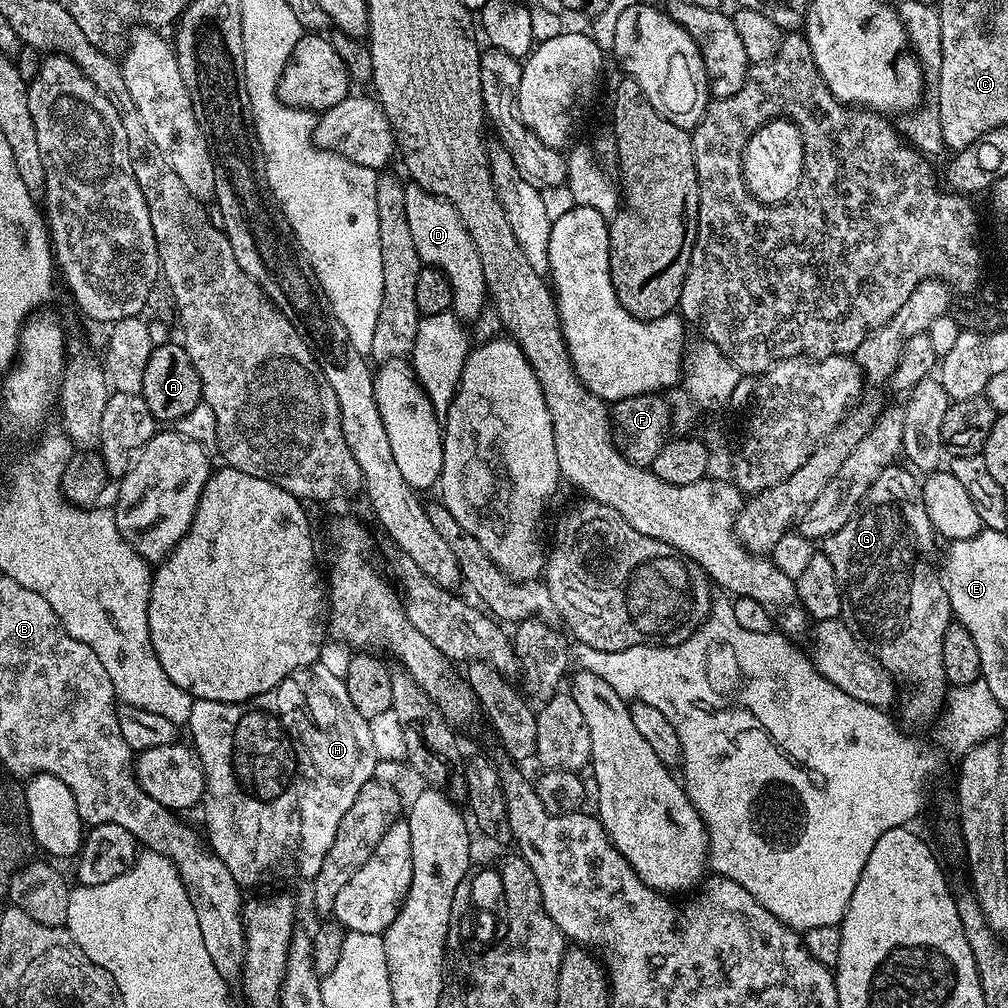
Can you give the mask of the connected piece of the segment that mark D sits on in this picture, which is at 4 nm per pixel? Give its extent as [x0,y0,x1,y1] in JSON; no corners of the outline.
[404,182,490,322]

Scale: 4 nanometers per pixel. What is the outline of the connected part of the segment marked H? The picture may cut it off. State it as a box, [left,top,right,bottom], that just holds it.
[186,662,378,890]

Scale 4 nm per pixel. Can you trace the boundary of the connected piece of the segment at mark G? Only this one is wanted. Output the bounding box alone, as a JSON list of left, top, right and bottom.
[822,463,954,724]

